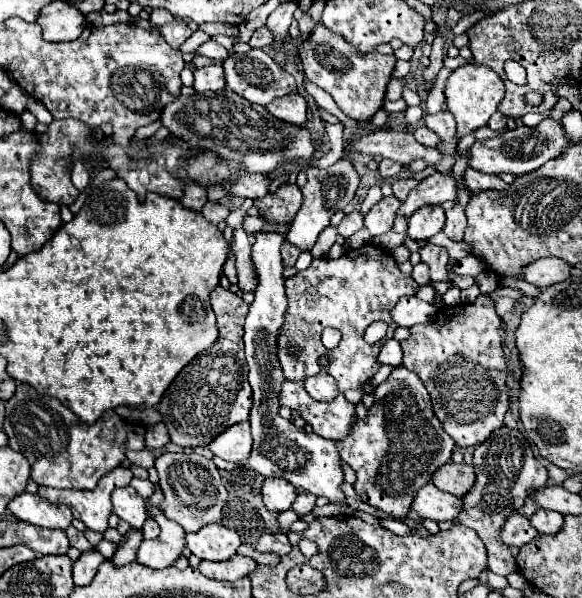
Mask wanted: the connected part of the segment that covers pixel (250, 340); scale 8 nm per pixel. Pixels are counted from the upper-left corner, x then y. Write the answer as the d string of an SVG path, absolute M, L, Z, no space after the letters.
M255 233L255 243L251 247L251 259L255 263L259 275L259 287L255 291L255 301L249 307L247 321L245 321L245 359L249 365L249 383L253 387L253 409L251 409L251 433L253 433L253 451L245 465L265 477L279 477L287 479L295 485L297 491L313 493L315 497L325 497L329 503L341 505L345 503L345 493L341 485L343 469L337 451L337 441L327 441L319 435L309 437L301 429L297 429L291 421L281 419L277 415L279 409L279 389L283 379L283 371L277 361L277 347L275 339L283 325L283 313L287 309L287 295L285 295L285 277L283 277L283 259L281 259L281 245L285 237L275 233Z

